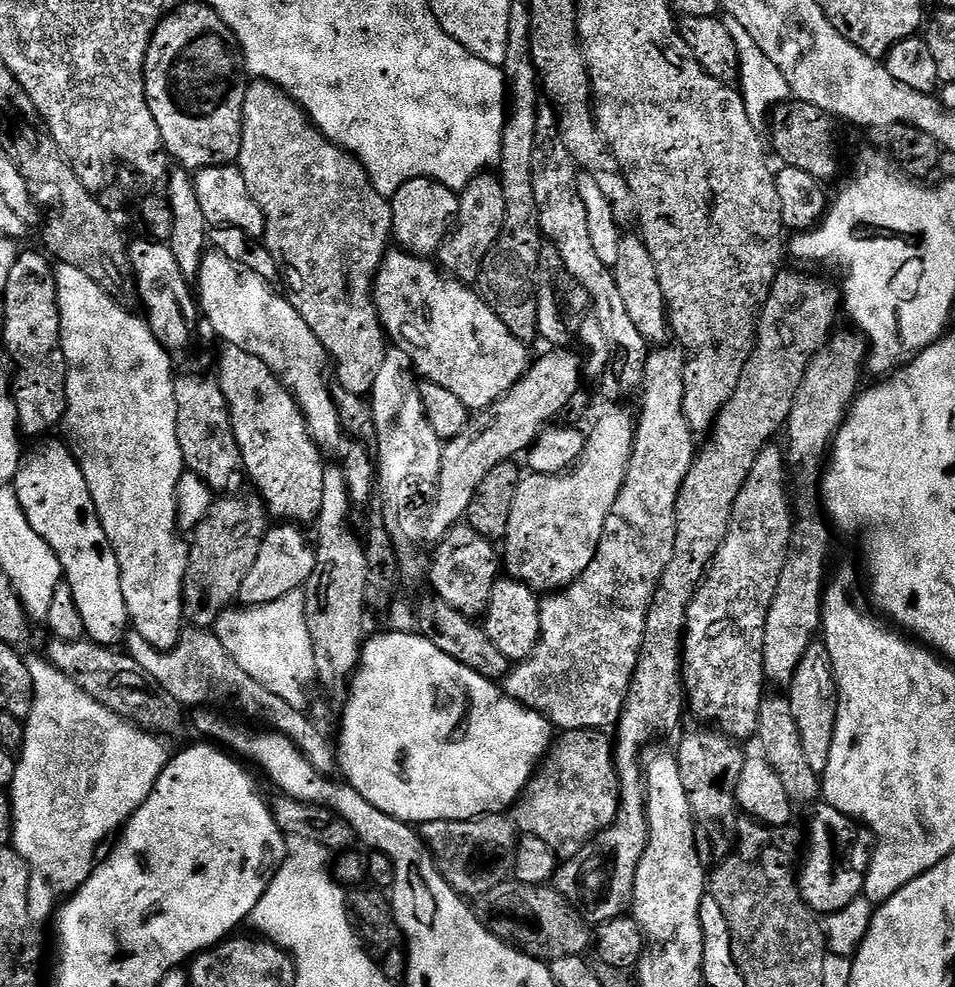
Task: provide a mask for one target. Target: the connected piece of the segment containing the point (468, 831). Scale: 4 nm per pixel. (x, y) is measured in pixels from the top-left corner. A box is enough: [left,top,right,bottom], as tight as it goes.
[423,814,518,898]

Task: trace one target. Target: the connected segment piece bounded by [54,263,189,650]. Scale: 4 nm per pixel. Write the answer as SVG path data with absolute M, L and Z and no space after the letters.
M57 263L54 268L56 274L56 289L58 290L58 306L60 307L60 345L64 348L64 357L68 367L66 378L66 398L68 409L62 421L63 439L72 451L72 457L78 462L82 470L82 478L86 478L86 486L90 486L90 498L94 498L94 506L98 518L102 522L102 530L106 530L106 538L110 538L110 546L114 546L114 554L118 558L118 570L122 578L122 598L126 598L126 610L131 627L135 635L146 638L150 646L167 650L175 646L180 640L180 633L185 631L186 617L184 615L184 579L188 569L189 545L179 536L176 518L176 487L180 475L186 471L182 458L182 446L178 446L178 430L176 429L176 395L174 394L174 371L169 349L163 348L148 329L147 323L139 315L131 316L125 305L107 296L82 270L69 264Z

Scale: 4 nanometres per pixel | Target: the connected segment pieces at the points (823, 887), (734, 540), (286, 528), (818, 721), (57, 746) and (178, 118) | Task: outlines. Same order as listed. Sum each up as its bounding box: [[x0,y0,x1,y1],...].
[[798,802,864,914],[682,446,794,742],[238,522,316,606],[787,642,836,774],[10,655,170,922],[144,3,250,170]]

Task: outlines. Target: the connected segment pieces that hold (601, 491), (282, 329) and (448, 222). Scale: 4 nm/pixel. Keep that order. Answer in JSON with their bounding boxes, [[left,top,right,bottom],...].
[[502,408,636,594],[198,250,342,450],[392,176,460,258]]

